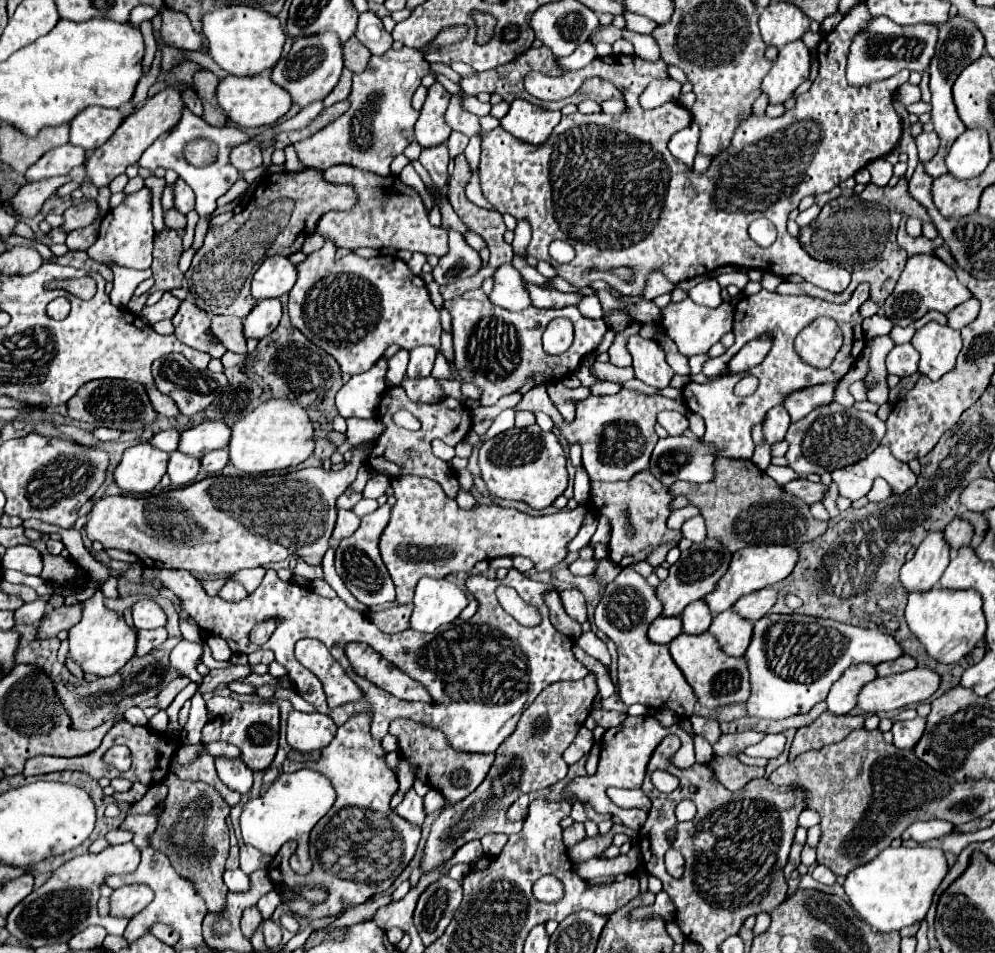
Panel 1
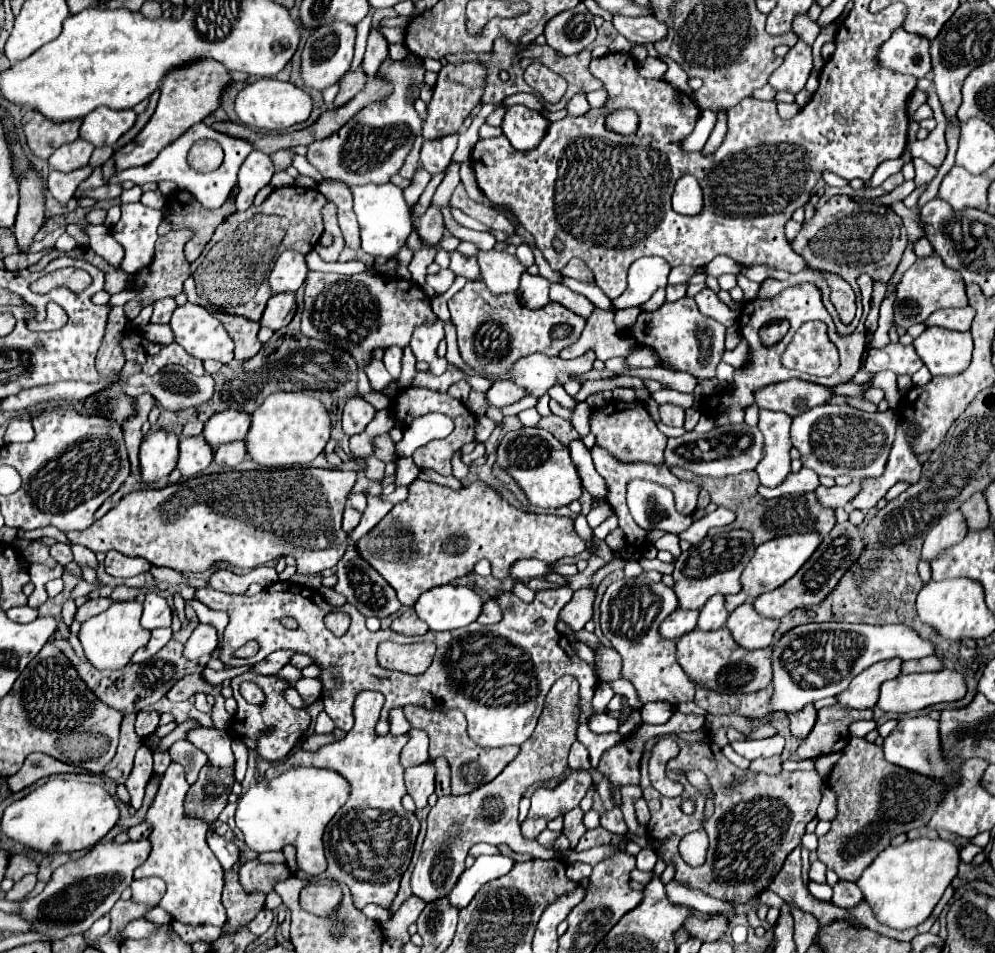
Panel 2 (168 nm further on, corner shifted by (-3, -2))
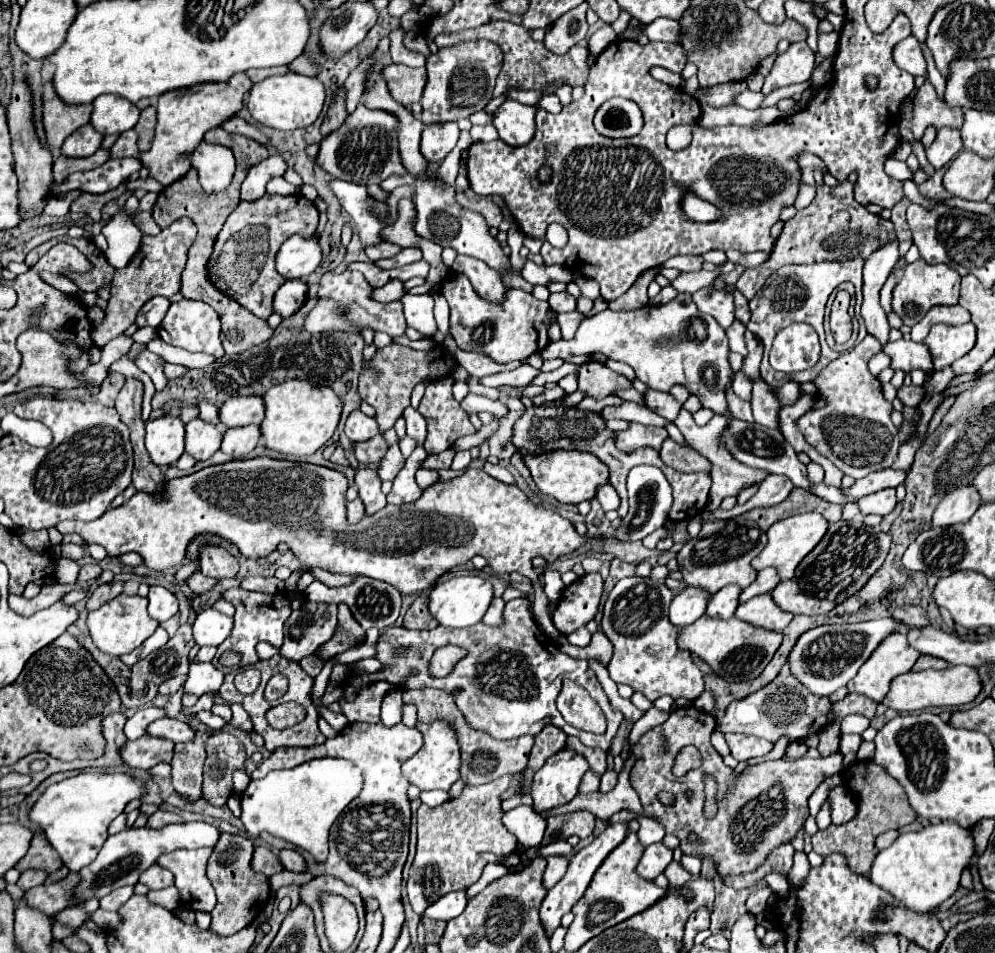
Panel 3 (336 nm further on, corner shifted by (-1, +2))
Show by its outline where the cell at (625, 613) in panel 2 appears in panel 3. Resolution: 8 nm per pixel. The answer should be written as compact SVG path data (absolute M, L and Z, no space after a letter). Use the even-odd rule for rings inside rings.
M625 577L609 591L603 609L603 633L615 647L613 659L607 665L615 683L627 683L655 701L663 695L673 699L697 699L703 693L703 673L693 663L689 651L677 647L679 629L669 623L669 603L673 591L651 577Z

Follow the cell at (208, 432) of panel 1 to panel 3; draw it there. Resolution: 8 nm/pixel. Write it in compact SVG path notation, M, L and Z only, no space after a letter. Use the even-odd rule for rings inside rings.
M259 395L249 397L231 397L219 409L219 423L225 429L259 425L263 417L263 401Z

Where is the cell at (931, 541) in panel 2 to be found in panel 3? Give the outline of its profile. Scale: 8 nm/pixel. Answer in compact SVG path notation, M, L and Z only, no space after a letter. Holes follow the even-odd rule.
M971 485L959 487L943 497L939 507L933 513L933 527L951 527L965 523L979 509L979 495Z

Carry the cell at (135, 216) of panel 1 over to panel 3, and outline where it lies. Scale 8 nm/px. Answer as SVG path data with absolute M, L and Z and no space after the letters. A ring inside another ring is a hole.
M121 207L101 231L109 243L105 257L115 269L123 269L141 247L143 231L135 225L135 217L137 217L137 211L127 213Z

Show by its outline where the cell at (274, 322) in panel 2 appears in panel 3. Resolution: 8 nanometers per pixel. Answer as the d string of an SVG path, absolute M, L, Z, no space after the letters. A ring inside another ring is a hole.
M285 281L273 299L273 313L281 315L281 319L289 319L305 301L307 283L305 281Z

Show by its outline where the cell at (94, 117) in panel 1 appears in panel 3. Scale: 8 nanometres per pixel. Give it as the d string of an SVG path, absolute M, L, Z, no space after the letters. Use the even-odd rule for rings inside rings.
M101 95L93 101L93 113L91 113L91 125L101 135L113 135L123 133L127 129L133 129L139 119L139 109L117 95Z

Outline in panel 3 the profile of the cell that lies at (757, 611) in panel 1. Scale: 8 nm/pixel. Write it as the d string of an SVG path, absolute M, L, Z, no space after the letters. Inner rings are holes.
M861 517L849 521L841 519L837 523L831 523L823 539L817 543L817 547L797 565L795 575L787 581L781 581L771 591L771 597L779 609L789 611L793 615L797 613L825 615L837 603L857 593L857 589L865 585L865 581L885 561L889 545L891 545L891 537L883 531L875 531L873 527L867 527L861 521Z

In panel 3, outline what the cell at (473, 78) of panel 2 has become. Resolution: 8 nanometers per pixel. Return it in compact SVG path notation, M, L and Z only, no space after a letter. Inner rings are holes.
M469 41L451 49L439 49L439 53L427 59L427 85L423 91L423 125L457 121L481 111L489 101L495 87L495 77L501 71L503 53L491 41Z

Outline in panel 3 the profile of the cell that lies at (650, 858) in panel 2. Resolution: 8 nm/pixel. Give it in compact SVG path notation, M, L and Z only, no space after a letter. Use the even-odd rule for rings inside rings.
M644 816L637 817L637 821L640 823L638 838L644 847L662 841L666 833L660 823Z

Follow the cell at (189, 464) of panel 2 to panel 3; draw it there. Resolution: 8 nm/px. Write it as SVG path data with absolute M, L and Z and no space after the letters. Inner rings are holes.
M199 417L185 425L185 453L195 461L209 459L221 445L221 431Z

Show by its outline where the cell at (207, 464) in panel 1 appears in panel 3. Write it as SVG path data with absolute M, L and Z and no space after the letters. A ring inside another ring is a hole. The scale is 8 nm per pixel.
M257 425L229 429L223 437L221 451L233 459L243 459L247 453L251 453L257 447L259 439L261 439L261 433L259 433Z

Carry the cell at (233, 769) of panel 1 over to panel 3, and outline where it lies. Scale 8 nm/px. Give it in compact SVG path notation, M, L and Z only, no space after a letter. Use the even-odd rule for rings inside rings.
M163 717L159 721L153 721L147 729L149 735L155 735L155 737L163 737L163 739L171 739L173 743L187 743L187 741L193 741L195 739L195 731L179 721L179 719L171 719L171 717Z

